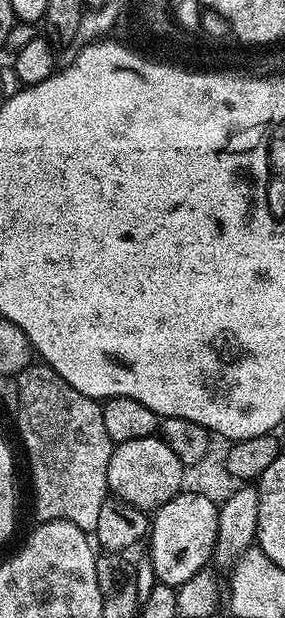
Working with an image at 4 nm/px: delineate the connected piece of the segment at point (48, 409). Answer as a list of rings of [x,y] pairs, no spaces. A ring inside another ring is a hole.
[[[35,361],[24,368],[17,375],[19,381],[19,435],[23,438],[23,447],[27,450],[27,459],[31,462],[31,483],[35,486],[35,515],[39,523],[49,521],[69,521],[77,525],[81,530],[94,533],[97,529],[97,520],[101,505],[109,498],[109,488],[107,485],[107,474],[109,473],[109,457],[111,456],[112,442],[109,432],[105,430],[105,417],[103,416],[103,405],[100,400],[89,397],[85,393],[77,393],[69,381],[65,381],[51,367],[42,361]]]

